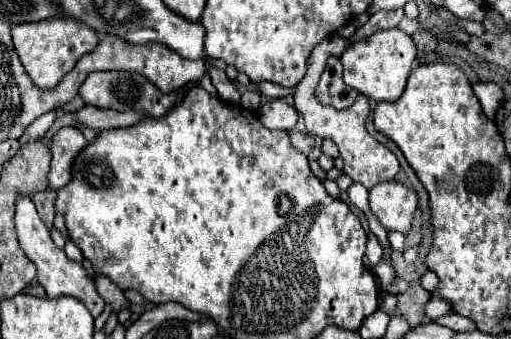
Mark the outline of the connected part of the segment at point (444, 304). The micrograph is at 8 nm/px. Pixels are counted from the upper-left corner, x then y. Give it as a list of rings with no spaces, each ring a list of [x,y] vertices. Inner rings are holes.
[[[432,296],[430,302],[426,304],[426,316],[432,320],[436,320],[440,316],[450,316],[450,314],[454,314],[454,306],[450,300],[446,300],[442,296]]]

